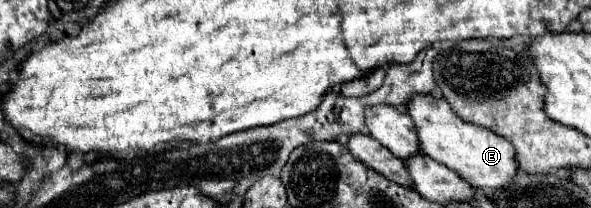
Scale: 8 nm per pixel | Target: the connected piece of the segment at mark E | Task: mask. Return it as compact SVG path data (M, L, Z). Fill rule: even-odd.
M413 96L407 104L409 116L415 120L417 136L421 142L421 152L433 160L445 164L447 168L459 172L465 180L471 180L475 188L507 188L519 174L519 164L515 162L515 148L503 136L491 132L489 128L475 126L459 118L447 100L435 96Z

